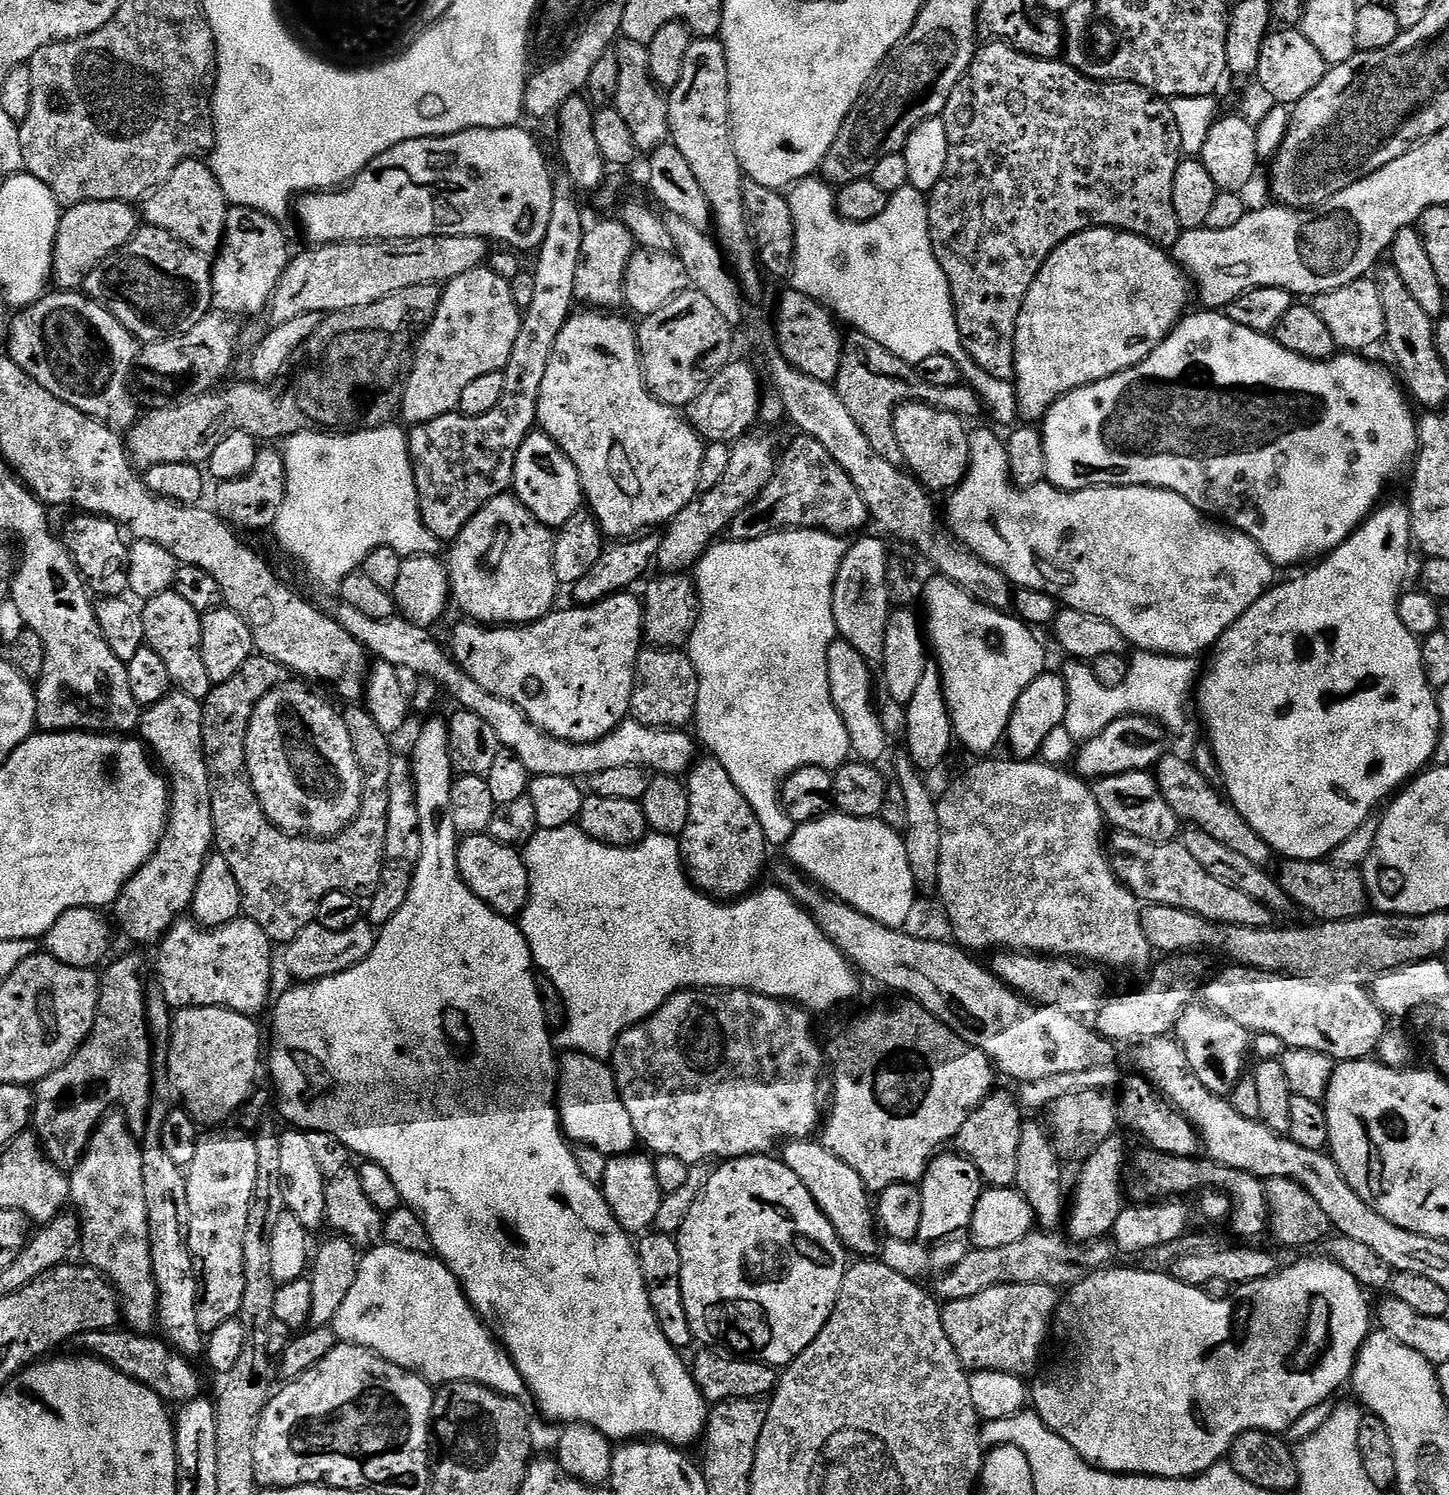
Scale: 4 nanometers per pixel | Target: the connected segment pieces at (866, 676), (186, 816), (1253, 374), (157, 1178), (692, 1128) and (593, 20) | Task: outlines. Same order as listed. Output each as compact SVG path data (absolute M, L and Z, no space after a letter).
M834 640L827 651L827 681L830 682L831 701L834 702L851 738L852 756L864 764L880 762L886 750L886 732L872 704L872 678L869 663L850 643Z
M172 690L156 704L147 705L142 720L143 743L158 764L160 759L159 767L168 781L168 823L152 857L120 891L114 911L121 930L130 939L155 945L191 909L203 867L214 852L216 831L212 817L212 778L207 772L203 750L203 703L190 694Z
M1199 311L1193 316L1192 313L1185 315L1176 329L1142 363L1105 380L1097 380L1094 384L1067 392L1048 409L1048 415L1042 421L1047 483L1065 492L1081 492L1084 488L1093 486L1128 488L1132 484L1164 488L1167 492L1186 498L1209 517L1216 518L1220 512L1219 519L1229 520L1237 533L1249 536L1268 555L1269 562L1277 569L1300 564L1303 560L1319 561L1340 544L1345 544L1356 533L1356 529L1376 511L1381 503L1380 495L1383 494L1384 487L1403 468L1408 470L1413 467L1420 447L1417 413L1412 413L1413 405L1402 391L1397 377L1393 373L1392 377L1382 365L1364 360L1368 358L1363 355L1337 354L1325 361L1307 360L1304 356L1286 350L1271 335L1238 326L1223 311Z
M156 1104L148 1112L148 1129L144 1132L144 1140L142 1136L142 1151L144 1153L144 1185L146 1186L146 1210L148 1211L148 1237L150 1238L150 1254L152 1255L152 1277L156 1283L156 1311L158 1313L158 1328L161 1328L163 1339L169 1345L175 1346L181 1353L192 1354L188 1352L201 1351L202 1348L202 1333L196 1325L196 1301L200 1298L200 1281L198 1273L192 1262L192 1255L190 1254L190 1246L188 1245L188 1218L186 1215L186 1186L184 1185L185 1173L179 1167L176 1167L163 1152L163 1146L160 1143L160 1135L163 1134L163 1124L170 1113L170 1108L164 1104Z
M681 990L671 996L665 1004L642 1024L628 1028L616 1040L610 1057L610 1075L615 1083L620 1101L624 1103L630 1122L634 1122L636 1139L649 1148L649 1153L656 1152L657 1157L673 1156L689 1166L700 1166L704 1160L727 1162L740 1156L755 1156L771 1153L771 1148L785 1142L804 1142L812 1131L822 1124L822 1108L816 1101L816 1091L820 1088L820 1044L812 1033L813 1017L799 1006L789 1006L768 996L759 996L747 990L732 990L727 994L705 994L700 990Z
M623 3L608 4L600 8L584 24L580 37L567 45L566 51L549 66L545 72L533 71L524 85L524 112L536 120L544 120L547 116L555 117L560 107L572 96L579 96L585 91L587 80L593 73L598 60L610 52L621 35Z

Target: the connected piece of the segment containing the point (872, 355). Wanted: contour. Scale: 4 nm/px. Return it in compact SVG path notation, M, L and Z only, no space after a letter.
M856 330L852 337L844 340L844 355L840 357L840 369L834 381L836 393L846 402L850 414L861 428L871 429L872 420L893 419L893 412L900 405L913 399L913 365L907 364L901 356L886 351L881 344L876 344L867 331Z

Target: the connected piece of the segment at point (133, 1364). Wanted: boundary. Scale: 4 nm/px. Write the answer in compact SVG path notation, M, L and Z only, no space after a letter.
M135 1330L120 1331L94 1332L87 1337L89 1346L96 1351L93 1353L99 1359L107 1362L111 1368L117 1368L122 1375L144 1384L161 1400L173 1400L176 1406L183 1406L201 1395L200 1376L192 1369L192 1364L188 1361L191 1359L177 1354L163 1339L155 1340L155 1335L141 1334Z

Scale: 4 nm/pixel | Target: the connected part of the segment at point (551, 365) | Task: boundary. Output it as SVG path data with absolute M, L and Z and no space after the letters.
M584 310L582 312L584 313L582 313L581 316L579 316L579 314L569 316L568 321L562 326L562 334L558 334L558 342L554 342L554 350L550 354L550 362L546 362L546 374L542 377L542 390L538 394L538 410L536 411L536 418L539 427L547 432L548 435L560 445L560 450L565 452L567 456L572 459L572 462L580 475L580 484L584 487L584 499L587 507L596 515L596 520L600 523L600 531L608 538L632 538L637 534L643 533L645 530L655 529L652 528L655 524L661 524L661 526L667 525L691 502L691 500L696 499L698 495L698 466L702 466L702 454L704 453L706 444L700 433L692 427L691 423L689 423L685 417L683 420L683 418L676 413L679 411L677 411L673 405L665 404L663 400L657 400L656 397L649 392L648 386L644 382L644 374L640 366L640 345L638 343L638 332L634 327L634 324L631 324L628 320L623 320L623 318L620 317L622 315L620 314L605 314L600 310Z

